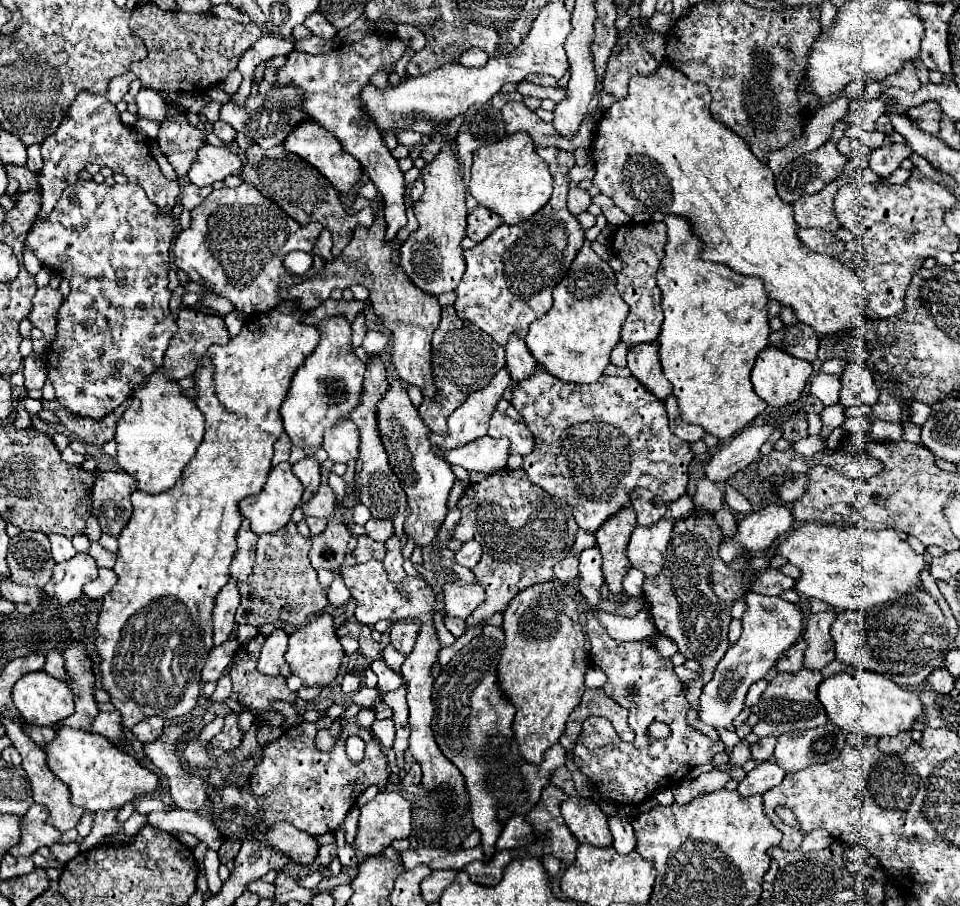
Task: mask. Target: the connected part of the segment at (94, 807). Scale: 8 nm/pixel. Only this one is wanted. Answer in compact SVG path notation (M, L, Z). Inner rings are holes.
M60 726L56 730L56 738L48 744L46 754L50 770L70 788L72 804L90 812L120 808L138 796L162 790L160 776L156 772L142 766L134 756L94 732Z

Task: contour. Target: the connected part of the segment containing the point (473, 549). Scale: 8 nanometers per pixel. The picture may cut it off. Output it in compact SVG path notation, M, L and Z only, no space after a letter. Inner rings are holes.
M468 540L462 544L462 548L456 552L456 562L466 566L466 568L474 568L478 562L480 562L480 554L482 554L482 548L476 540Z

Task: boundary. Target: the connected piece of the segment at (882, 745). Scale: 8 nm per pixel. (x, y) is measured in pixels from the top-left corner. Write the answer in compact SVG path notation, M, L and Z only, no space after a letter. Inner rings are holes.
M910 730L900 732L900 734L896 734L896 736L884 736L884 738L880 738L878 748L884 750L884 752L890 752L890 754L896 754L896 752L904 752L906 744L912 744Z

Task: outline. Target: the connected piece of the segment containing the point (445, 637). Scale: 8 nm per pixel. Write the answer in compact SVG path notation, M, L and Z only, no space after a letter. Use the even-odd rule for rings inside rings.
M439 612L435 613L433 616L434 626L438 632L438 637L440 638L440 644L442 648L454 644L456 638L453 634L444 626L443 618Z

